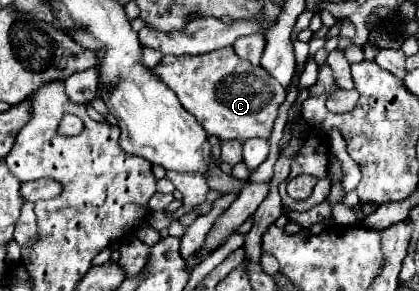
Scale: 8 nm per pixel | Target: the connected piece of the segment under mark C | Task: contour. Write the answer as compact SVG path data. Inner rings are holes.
M233 46L217 48L199 56L165 56L163 62L153 70L179 98L181 106L191 112L203 130L209 136L217 136L219 140L239 140L245 142L249 138L269 138L273 124L279 116L279 106L285 102L287 88L281 86L267 70L261 66L253 66L249 60L243 60L235 54Z

